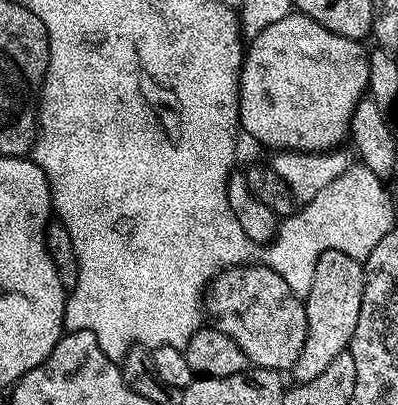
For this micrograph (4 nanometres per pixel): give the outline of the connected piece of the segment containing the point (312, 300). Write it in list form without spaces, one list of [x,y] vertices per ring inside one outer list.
[[[336,250],[325,252],[317,260],[313,288],[309,288],[305,299],[305,348],[301,348],[301,356],[297,356],[295,365],[289,371],[295,382],[313,380],[336,356],[341,356],[341,352],[350,347],[353,328],[357,328],[357,316],[361,316],[361,296],[365,296],[363,268],[364,263],[360,259]]]

